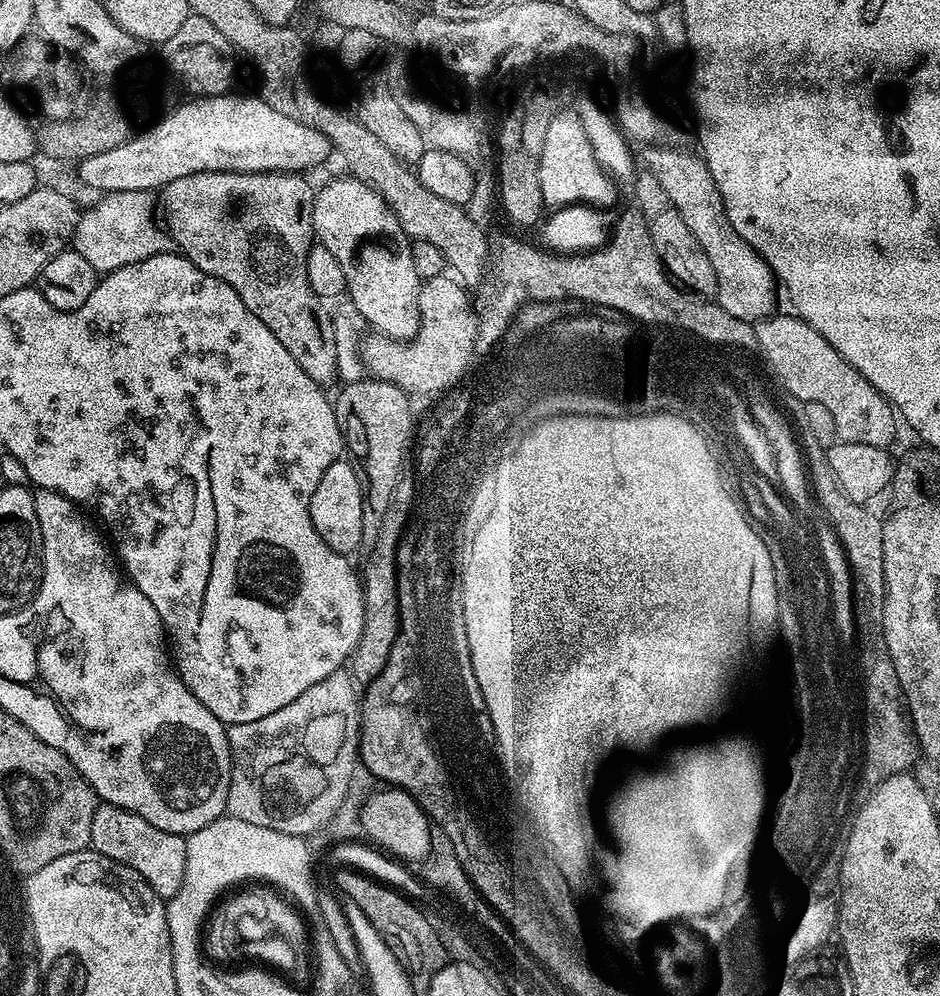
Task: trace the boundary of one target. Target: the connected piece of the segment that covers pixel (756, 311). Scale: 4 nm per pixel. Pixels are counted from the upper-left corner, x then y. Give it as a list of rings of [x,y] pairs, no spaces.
[[[652,144],[643,150],[645,169],[656,176],[671,207],[682,215],[682,220],[686,226],[690,226],[704,253],[710,258],[712,276],[718,290],[716,303],[735,318],[753,324],[773,315],[776,310],[776,288],[778,292],[775,273],[764,257],[735,230],[703,157],[670,144]]]

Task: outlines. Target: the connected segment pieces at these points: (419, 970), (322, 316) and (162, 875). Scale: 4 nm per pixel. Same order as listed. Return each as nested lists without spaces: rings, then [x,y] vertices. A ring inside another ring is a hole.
[[[340,870],[336,873],[335,891],[340,896],[350,898],[350,902],[354,902],[354,906],[358,906],[362,914],[366,914],[370,926],[378,930],[386,946],[390,946],[392,953],[400,957],[400,964],[404,966],[405,972],[413,968],[410,976],[422,977],[436,968],[436,964],[440,964],[440,948],[436,948],[436,940],[431,939],[431,932],[428,931],[432,921],[408,901],[411,899],[405,893],[389,888],[359,871]]]
[[[195,172],[194,174],[186,174],[182,178],[174,178],[170,183],[165,184],[158,196],[158,204],[164,207],[164,220],[162,216],[162,224],[169,236],[172,238],[173,245],[178,249],[179,255],[186,257],[194,266],[198,266],[198,270],[202,270],[206,274],[218,277],[222,282],[226,282],[238,294],[238,298],[242,298],[242,302],[246,306],[246,310],[250,310],[250,314],[257,316],[267,328],[274,334],[274,338],[278,338],[278,342],[282,342],[282,346],[286,346],[286,350],[290,350],[290,354],[294,358],[294,362],[298,362],[298,366],[302,366],[302,370],[306,370],[306,374],[310,374],[310,378],[314,378],[314,382],[321,386],[328,386],[331,380],[337,379],[336,360],[335,360],[335,338],[332,333],[332,321],[329,313],[320,309],[322,300],[314,290],[307,278],[307,256],[309,250],[314,245],[314,233],[312,230],[312,202],[314,199],[314,188],[304,181],[303,175],[294,172]]]
[[[101,803],[94,814],[94,822],[90,822],[90,838],[92,839],[91,847],[95,851],[101,852],[114,862],[125,864],[127,868],[133,868],[161,898],[170,898],[184,884],[185,837],[170,834],[166,830],[158,830],[158,826],[150,826],[150,822],[146,822],[146,818],[142,818],[130,810],[119,808],[113,804]]]

